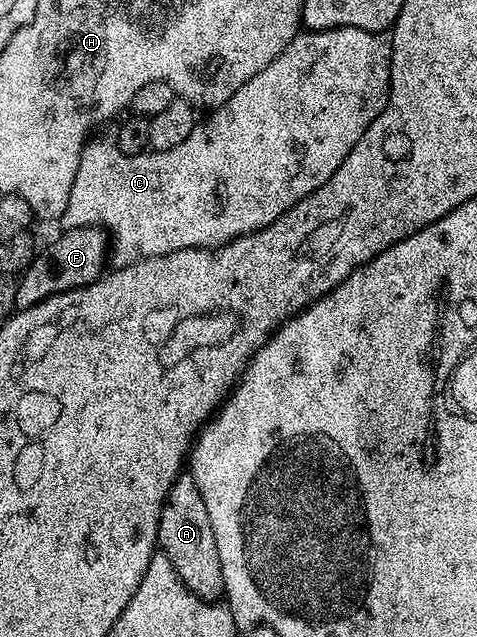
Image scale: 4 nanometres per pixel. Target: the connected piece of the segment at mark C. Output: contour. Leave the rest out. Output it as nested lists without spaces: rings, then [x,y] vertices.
[[[341,27],[340,29],[321,29],[318,31],[300,31],[295,38],[265,67],[265,71],[257,71],[249,83],[241,83],[223,105],[218,105],[206,114],[189,131],[189,139],[177,143],[177,147],[169,147],[169,151],[144,151],[126,157],[115,145],[114,140],[103,137],[88,140],[81,151],[81,163],[77,163],[77,175],[73,175],[73,187],[69,187],[69,201],[65,203],[61,221],[64,226],[73,229],[102,226],[109,234],[109,257],[116,266],[131,265],[142,257],[156,257],[169,255],[173,251],[182,249],[214,249],[229,243],[235,237],[243,237],[247,233],[255,233],[259,229],[269,227],[273,219],[277,219],[289,207],[293,207],[301,199],[305,199],[317,187],[324,185],[329,178],[341,167],[345,155],[353,151],[360,135],[367,130],[369,123],[381,115],[387,105],[387,93],[391,90],[391,42],[383,33],[370,33],[357,27]]]

